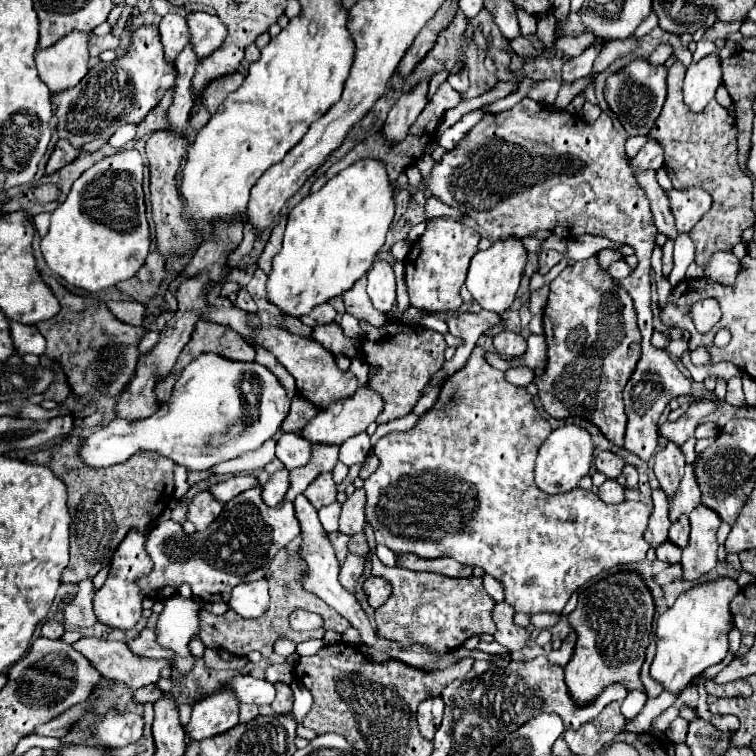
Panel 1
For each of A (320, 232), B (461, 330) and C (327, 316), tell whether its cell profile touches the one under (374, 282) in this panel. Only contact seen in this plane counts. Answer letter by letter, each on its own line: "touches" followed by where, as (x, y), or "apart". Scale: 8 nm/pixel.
A: touches (370, 268)
B: apart
C: apart

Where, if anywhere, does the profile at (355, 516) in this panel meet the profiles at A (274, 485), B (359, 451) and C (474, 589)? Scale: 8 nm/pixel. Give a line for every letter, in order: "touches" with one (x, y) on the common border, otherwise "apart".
A: apart
B: apart
C: touches (359, 532)

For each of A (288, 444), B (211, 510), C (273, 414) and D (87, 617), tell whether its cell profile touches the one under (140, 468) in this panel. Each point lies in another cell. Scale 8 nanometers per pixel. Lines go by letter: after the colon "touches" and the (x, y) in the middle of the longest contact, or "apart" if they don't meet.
A: apart
B: apart
C: touches (120, 463)
D: touches (84, 579)

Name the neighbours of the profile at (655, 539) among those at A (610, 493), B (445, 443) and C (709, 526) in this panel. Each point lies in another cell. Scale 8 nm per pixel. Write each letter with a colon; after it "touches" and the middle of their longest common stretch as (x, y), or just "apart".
A: apart
B: touches (646, 527)
C: apart

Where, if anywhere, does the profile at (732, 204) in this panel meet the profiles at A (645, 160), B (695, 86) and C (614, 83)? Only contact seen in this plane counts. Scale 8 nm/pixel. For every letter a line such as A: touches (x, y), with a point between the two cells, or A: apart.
A: touches (661, 147)
B: touches (683, 98)
C: touches (662, 105)

